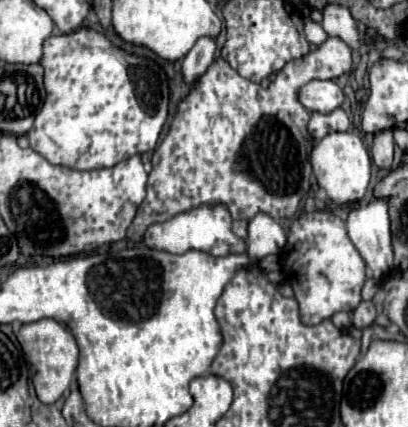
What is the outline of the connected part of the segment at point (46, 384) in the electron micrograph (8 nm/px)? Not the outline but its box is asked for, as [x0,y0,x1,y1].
[17,318,77,404]

